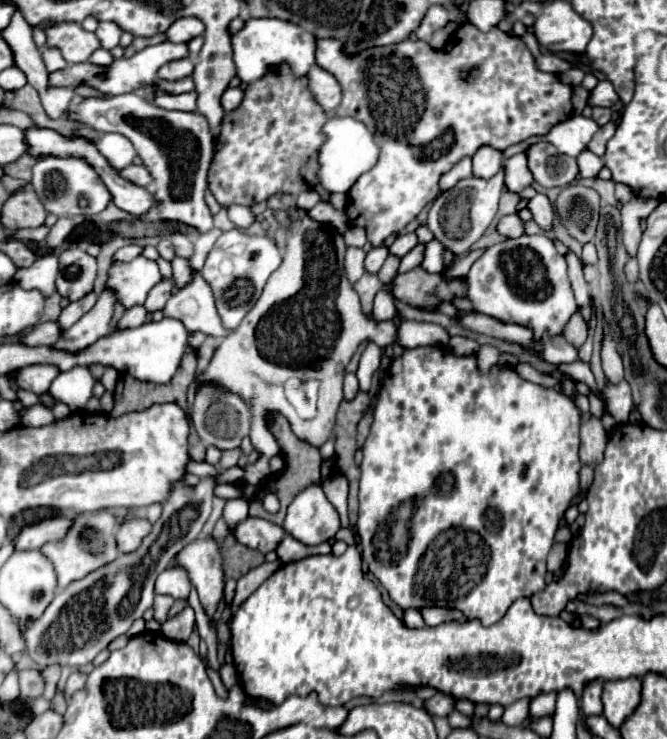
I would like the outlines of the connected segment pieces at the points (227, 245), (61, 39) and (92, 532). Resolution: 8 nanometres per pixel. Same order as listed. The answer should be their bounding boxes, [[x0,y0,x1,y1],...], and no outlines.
[[204,229,282,331],[46,23,100,63],[42,511,118,587]]

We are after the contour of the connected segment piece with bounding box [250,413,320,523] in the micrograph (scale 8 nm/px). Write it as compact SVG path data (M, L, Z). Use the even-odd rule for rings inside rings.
M272 413L270 417L272 417L272 419L268 421L268 429L270 429L272 435L276 437L276 441L278 441L284 457L286 457L286 469L284 469L278 477L272 477L272 479L256 493L256 497L250 501L250 515L252 515L252 517L268 519L268 521L272 521L272 523L282 523L282 521L284 521L284 515L286 515L286 507L290 505L290 501L292 501L302 489L306 489L308 485L312 485L312 483L318 481L320 449L316 449L316 447L312 447L310 443L298 439L298 437L292 433L290 423L288 423L288 419L286 419L282 413ZM268 489L272 489L272 493L276 493L276 497L280 499L280 511L274 513L274 515L268 513L268 511L262 507L262 499L264 499L264 493L266 493Z

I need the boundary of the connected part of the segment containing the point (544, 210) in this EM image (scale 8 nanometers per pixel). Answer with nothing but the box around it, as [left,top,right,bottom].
[526,195,554,229]

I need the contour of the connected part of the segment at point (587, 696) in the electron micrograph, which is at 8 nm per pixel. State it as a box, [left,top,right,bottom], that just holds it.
[580,679,602,715]

